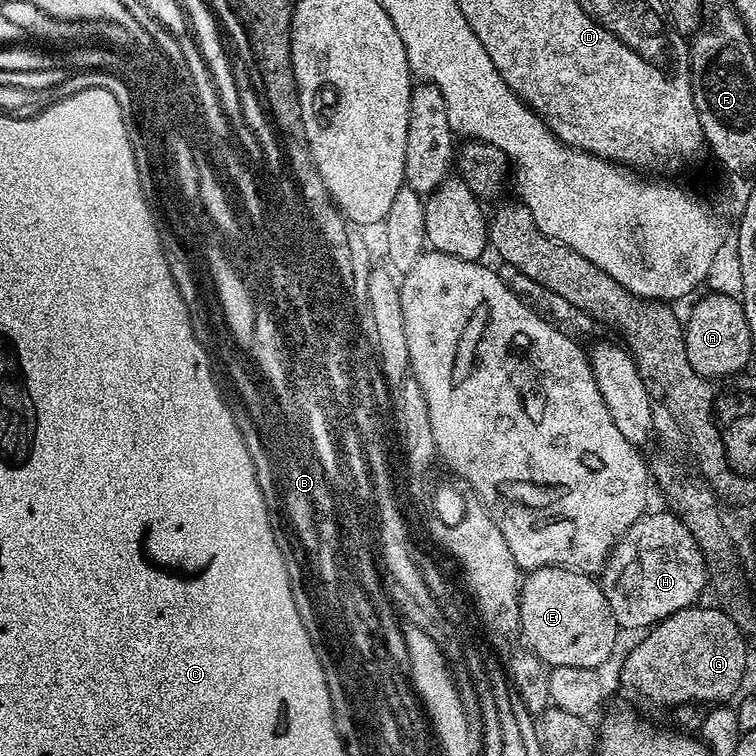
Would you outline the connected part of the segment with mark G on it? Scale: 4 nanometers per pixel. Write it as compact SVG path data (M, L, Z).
M718 606L683 608L670 614L659 624L653 624L644 636L628 652L624 665L620 668L620 684L628 692L633 692L648 704L661 704L669 710L680 704L704 704L720 706L740 688L744 675L748 672L748 651L750 645L740 633L740 628Z

